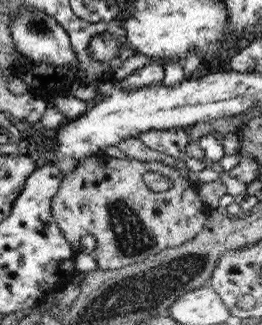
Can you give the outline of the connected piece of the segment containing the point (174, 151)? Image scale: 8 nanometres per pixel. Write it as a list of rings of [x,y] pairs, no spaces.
[[[189,128],[151,130],[141,137],[151,149],[161,149],[163,153],[168,153],[171,157],[183,161],[191,171],[203,171],[209,166],[206,161],[201,162],[185,152],[185,147],[191,141]]]

